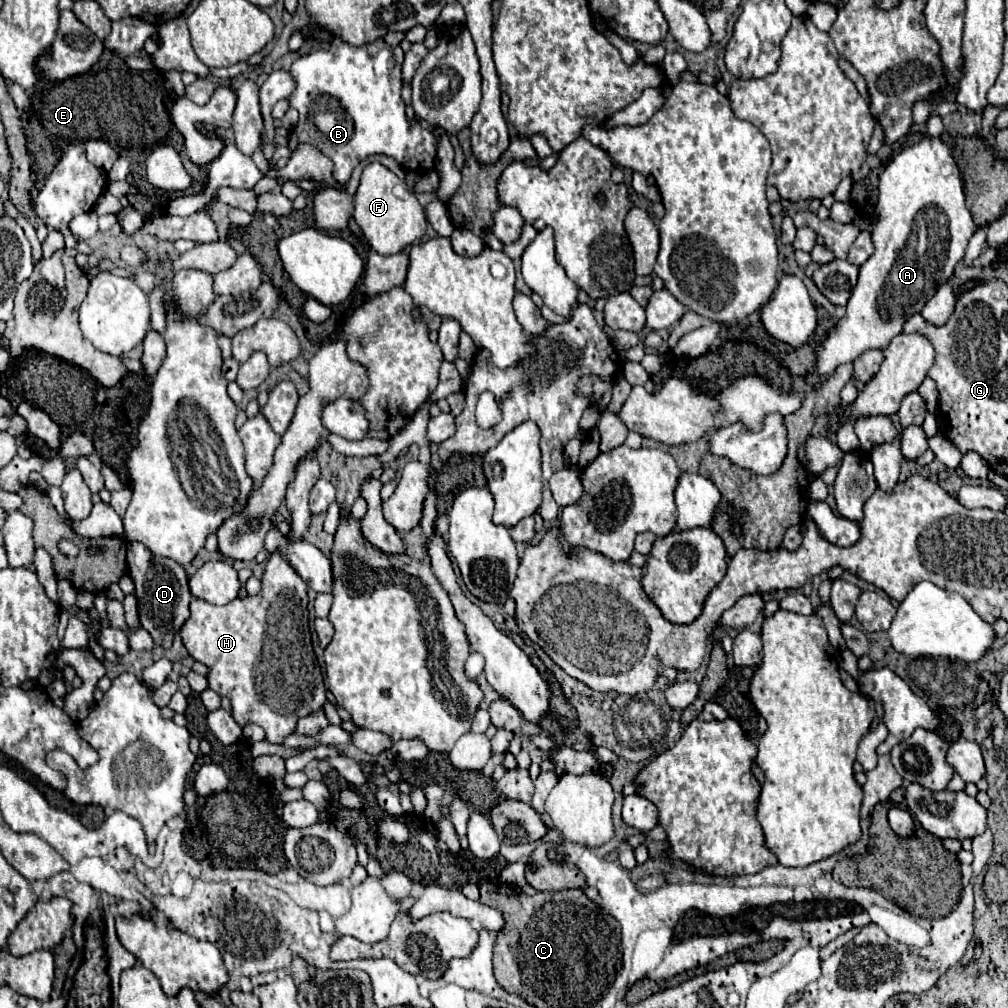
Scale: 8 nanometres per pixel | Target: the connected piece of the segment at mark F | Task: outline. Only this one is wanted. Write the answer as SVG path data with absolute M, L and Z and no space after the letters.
M368 162L364 166L354 200L354 220L362 228L372 250L376 250L378 254L402 252L412 242L418 242L426 232L428 222L414 192L408 190L406 182L400 180L392 170L388 170L380 162Z

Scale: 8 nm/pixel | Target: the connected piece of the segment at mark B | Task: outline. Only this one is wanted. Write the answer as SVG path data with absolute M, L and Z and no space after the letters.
M334 38L330 50L316 50L298 58L290 68L296 88L288 102L300 112L300 120L290 134L288 146L296 148L308 142L320 148L332 158L332 178L342 186L350 180L352 170L374 154L394 158L408 172L432 172L438 142L430 130L406 118L406 106L400 98L402 60L402 48L392 48L382 38L360 48Z

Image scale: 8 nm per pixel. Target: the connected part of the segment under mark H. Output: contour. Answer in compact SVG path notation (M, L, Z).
M272 554L268 558L264 576L262 576L262 592L256 596L236 598L224 606L208 604L200 598L192 598L190 602L190 618L180 628L180 636L190 656L198 662L204 662L210 668L208 684L220 696L228 696L232 702L232 716L240 726L254 722L264 728L266 740L272 744L282 744L286 736L296 730L296 722L302 716L308 716L316 710L322 710L326 702L326 688L322 672L316 664L316 656L312 650L310 628L308 628L308 586L296 572L292 572L290 564L280 556Z

